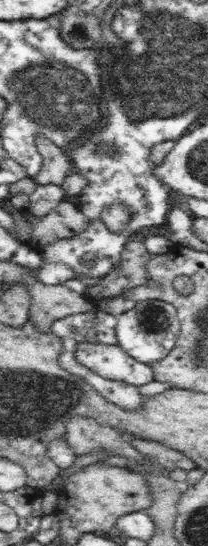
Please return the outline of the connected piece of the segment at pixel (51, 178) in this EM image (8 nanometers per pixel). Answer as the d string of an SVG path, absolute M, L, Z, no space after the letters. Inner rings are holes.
M42 135L36 138L35 143L42 155L42 166L34 181L39 185L61 185L71 166L69 156Z

